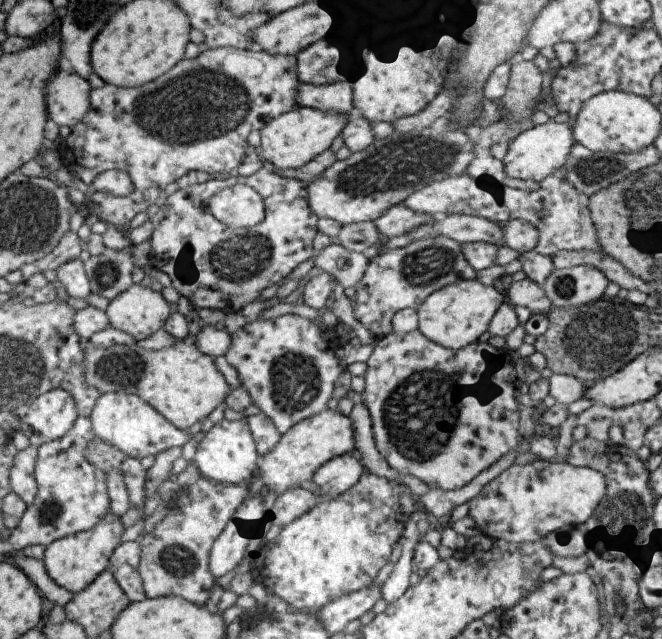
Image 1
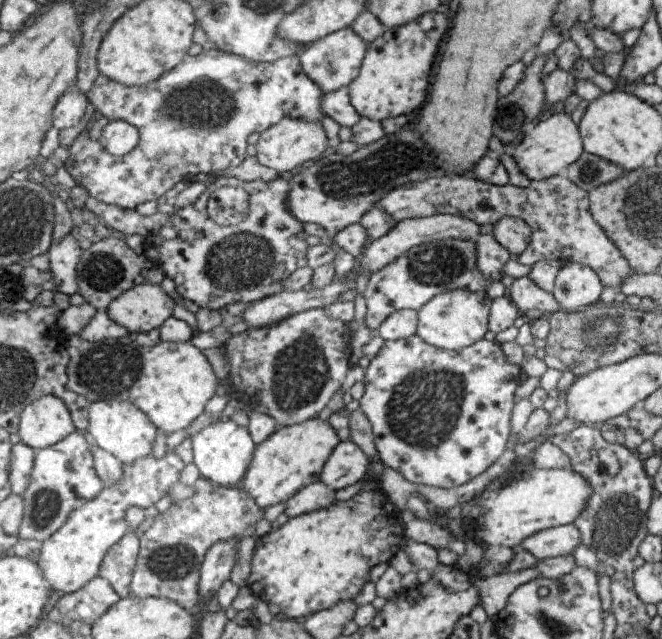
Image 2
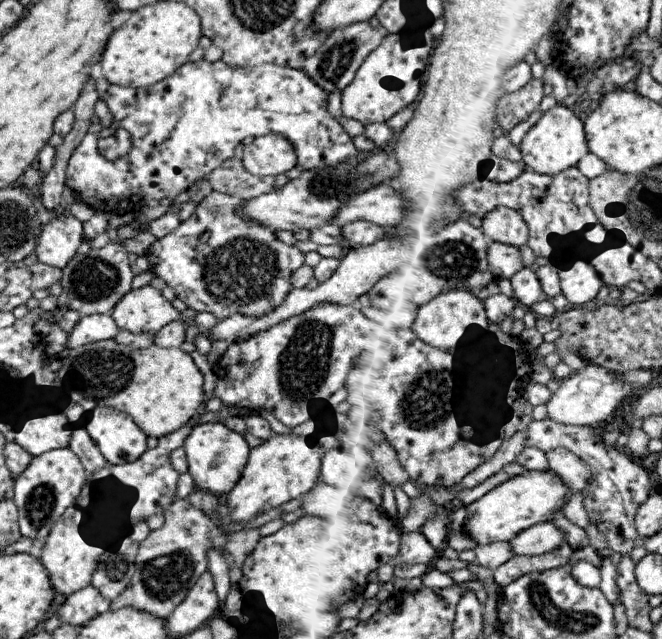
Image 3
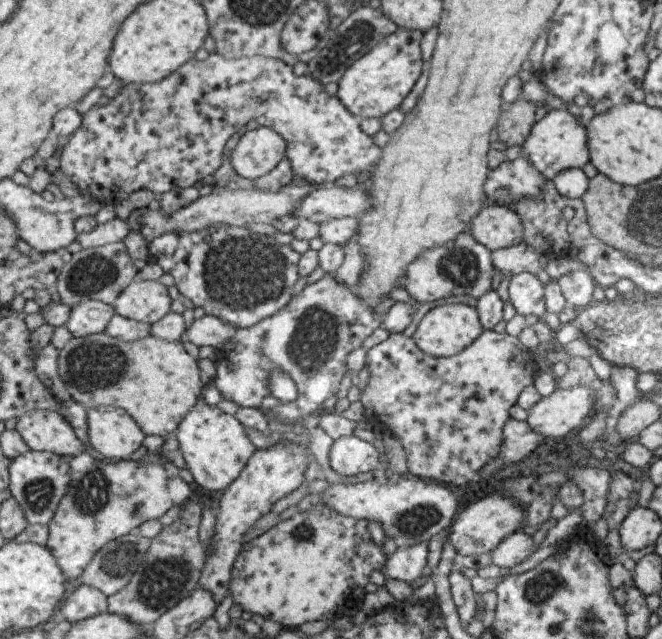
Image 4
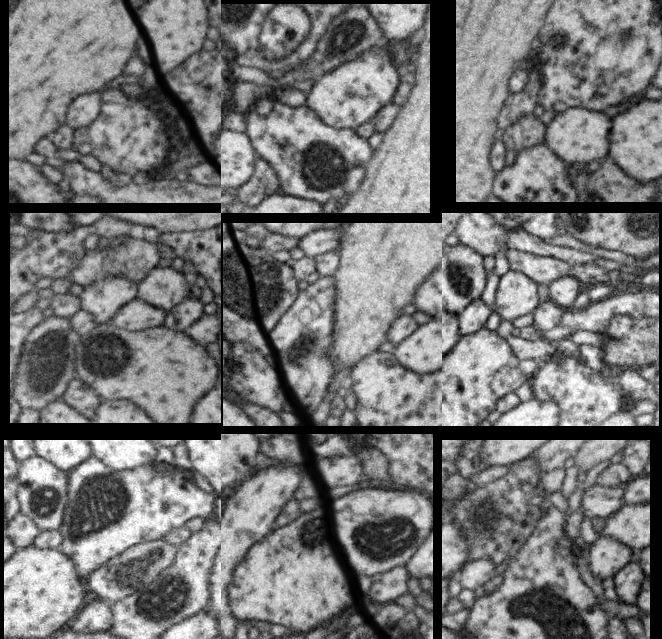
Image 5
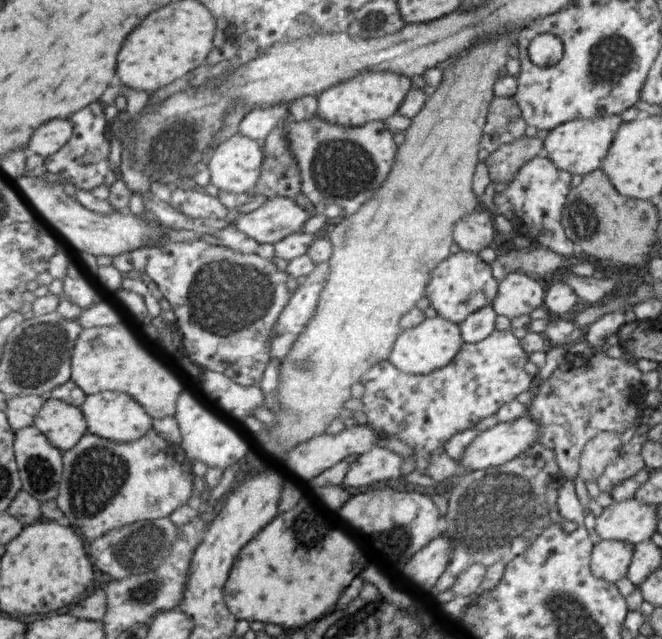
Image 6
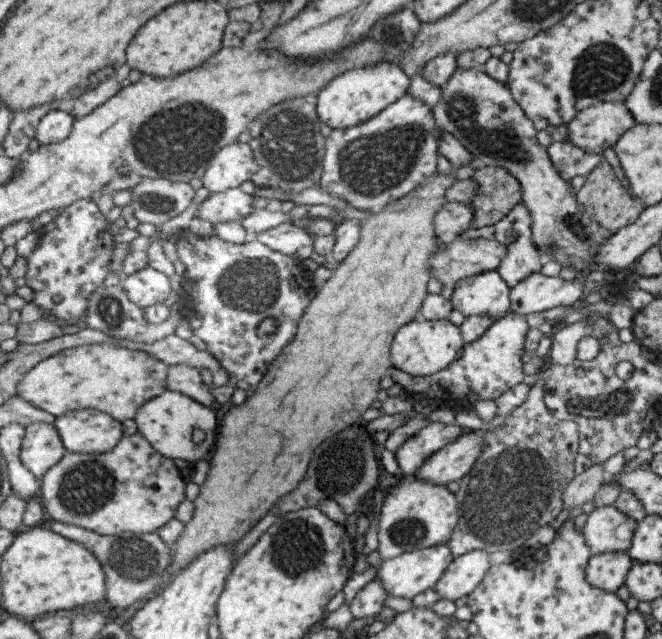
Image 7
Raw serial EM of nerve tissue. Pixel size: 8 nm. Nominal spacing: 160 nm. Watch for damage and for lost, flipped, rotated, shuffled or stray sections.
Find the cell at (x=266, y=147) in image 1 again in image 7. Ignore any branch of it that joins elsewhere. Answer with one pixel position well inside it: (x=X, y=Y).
(x=238, y=164)

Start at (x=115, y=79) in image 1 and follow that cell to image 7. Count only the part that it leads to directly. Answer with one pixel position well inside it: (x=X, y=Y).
(x=186, y=36)

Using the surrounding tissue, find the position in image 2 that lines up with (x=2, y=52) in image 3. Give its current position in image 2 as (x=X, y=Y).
(x=4, y=47)

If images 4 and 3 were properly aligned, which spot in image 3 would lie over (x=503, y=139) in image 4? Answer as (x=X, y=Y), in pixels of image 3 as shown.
(x=505, y=134)

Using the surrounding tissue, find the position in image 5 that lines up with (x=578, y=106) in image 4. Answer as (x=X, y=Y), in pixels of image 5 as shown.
(x=587, y=97)

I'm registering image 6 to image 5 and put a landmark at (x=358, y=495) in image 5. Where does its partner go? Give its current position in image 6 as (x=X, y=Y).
(x=367, y=497)

